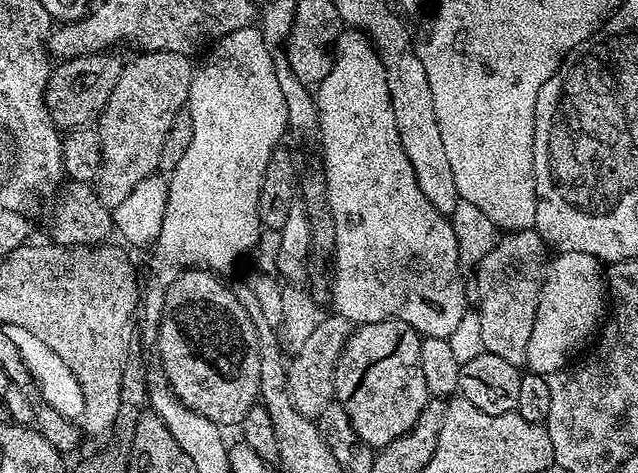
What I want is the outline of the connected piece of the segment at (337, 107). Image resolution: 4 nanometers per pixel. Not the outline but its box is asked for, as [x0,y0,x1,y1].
[314,29,469,339]

